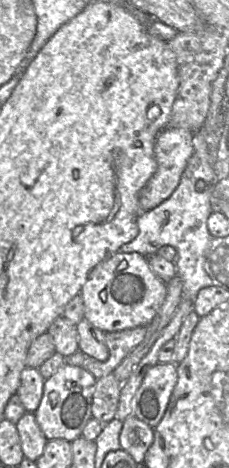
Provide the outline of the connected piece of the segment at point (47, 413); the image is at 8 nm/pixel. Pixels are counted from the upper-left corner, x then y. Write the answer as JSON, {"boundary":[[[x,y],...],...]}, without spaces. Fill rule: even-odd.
{"boundary":[[[65,361],[57,371],[45,379],[40,404],[34,412],[36,421],[48,439],[65,439],[72,442],[92,418],[92,398],[97,379],[81,366]]]}

